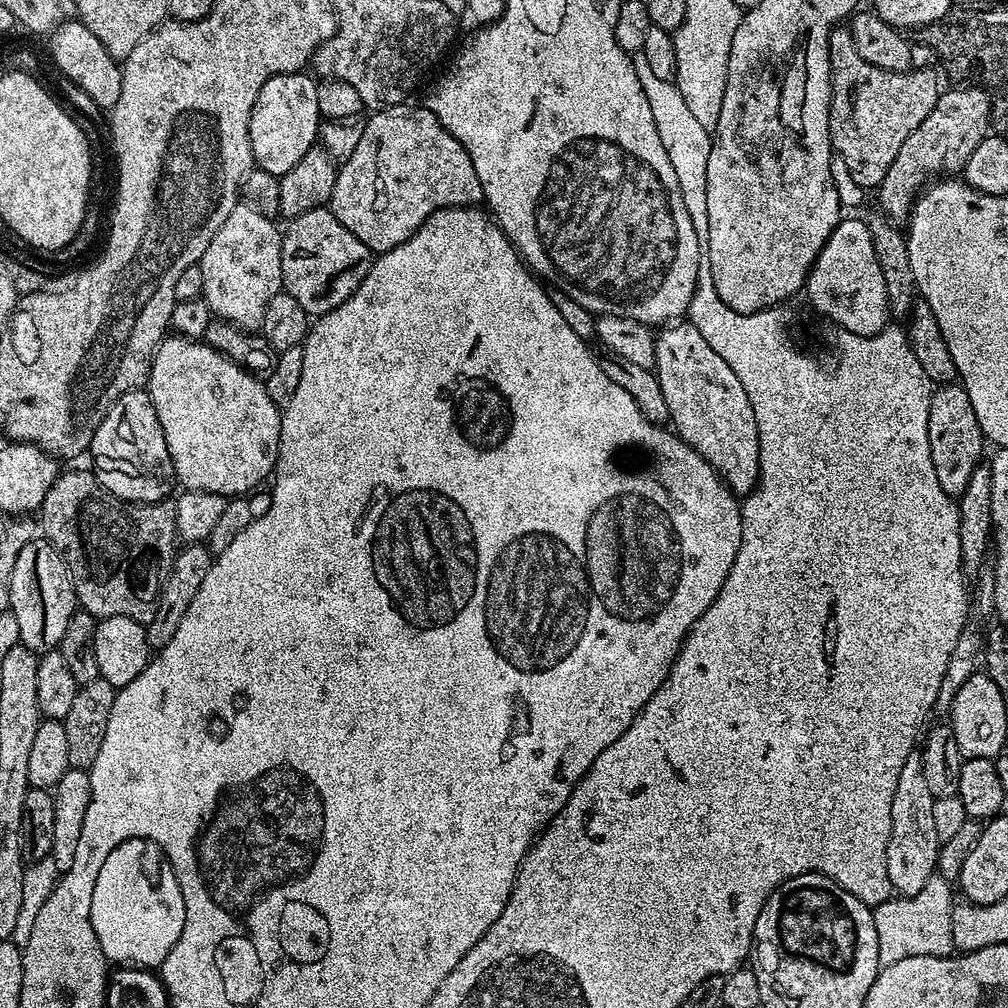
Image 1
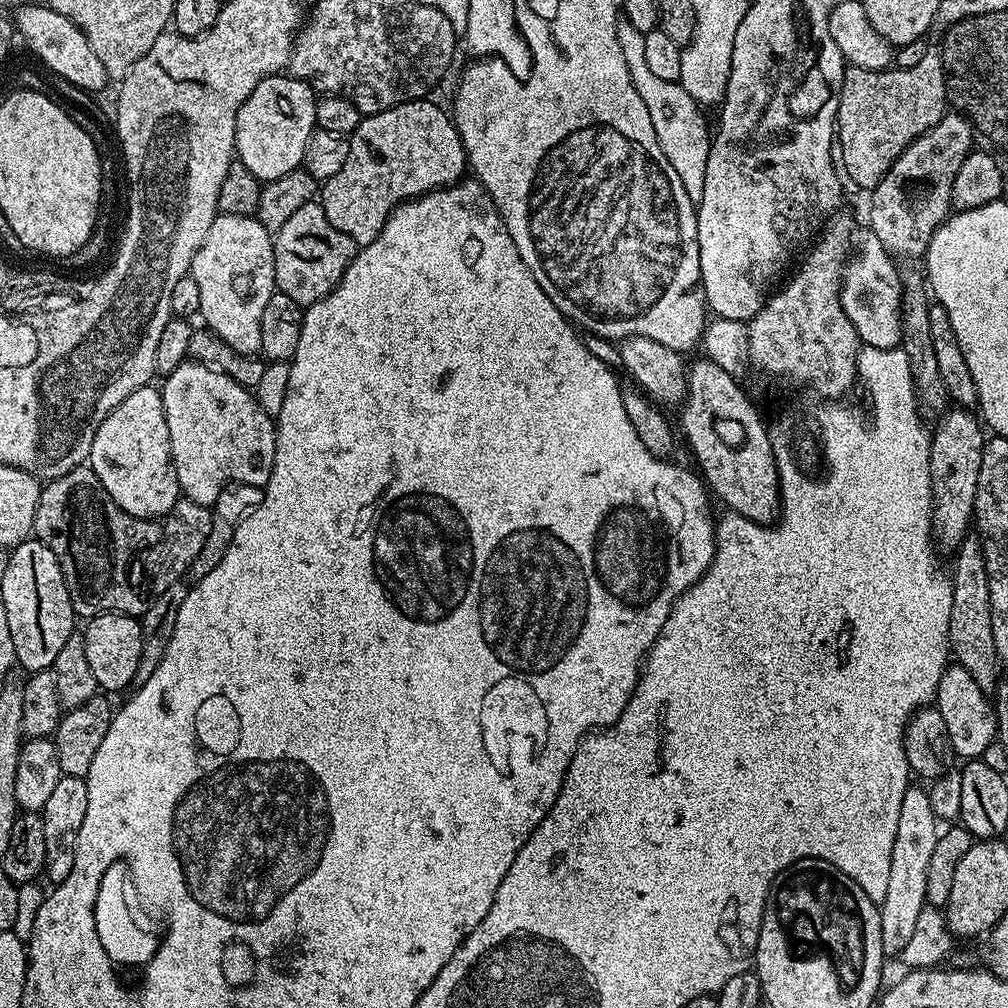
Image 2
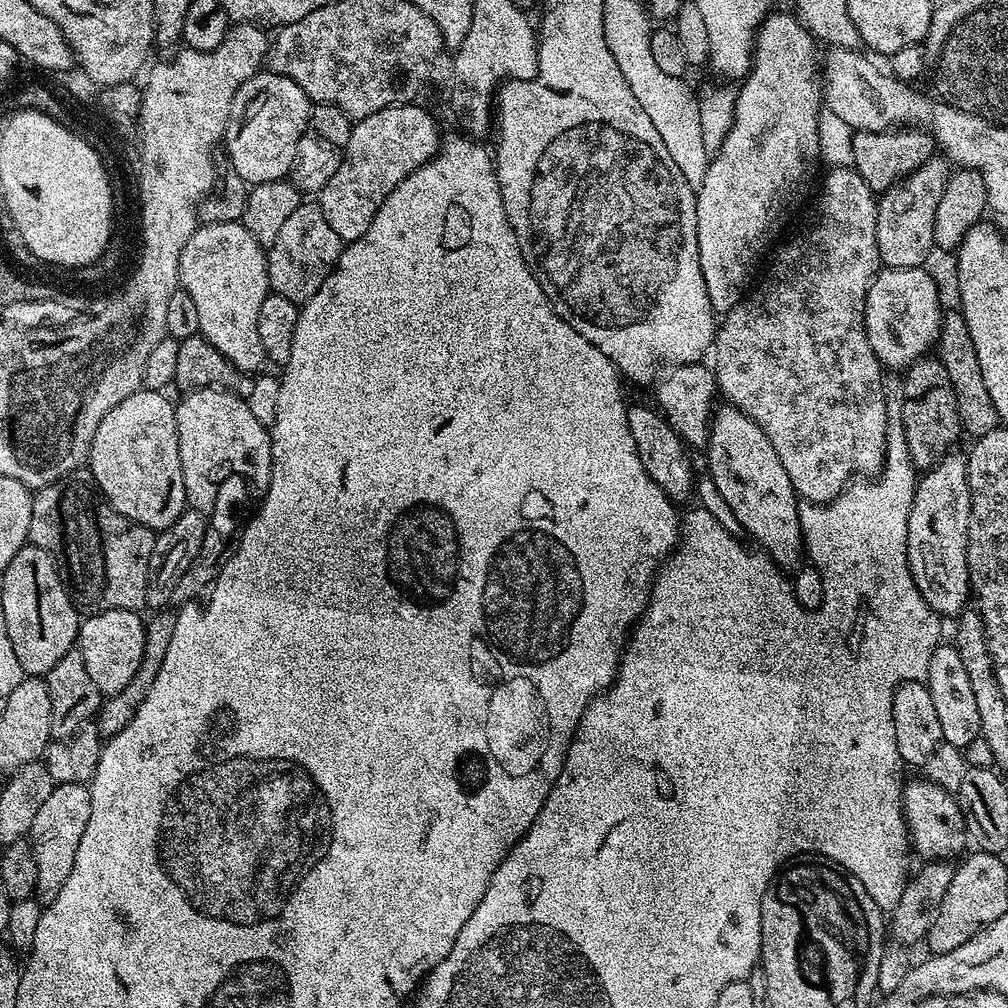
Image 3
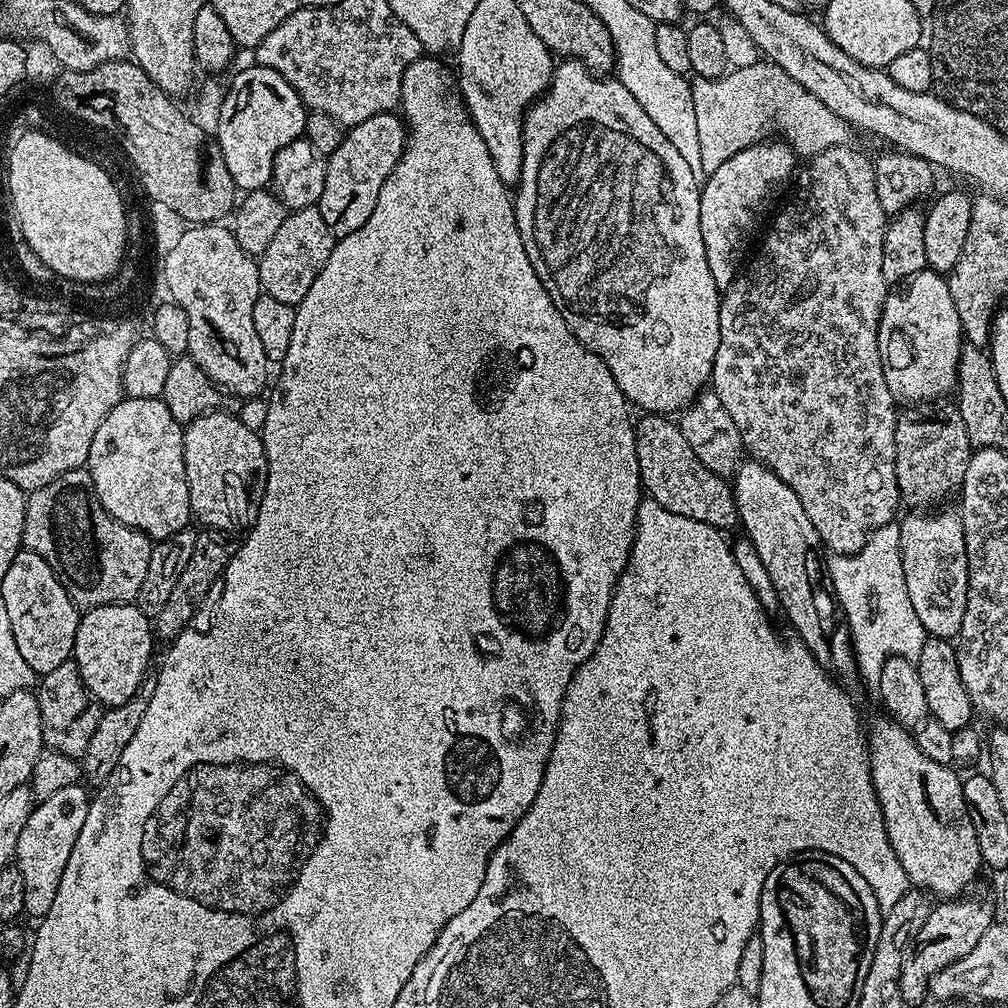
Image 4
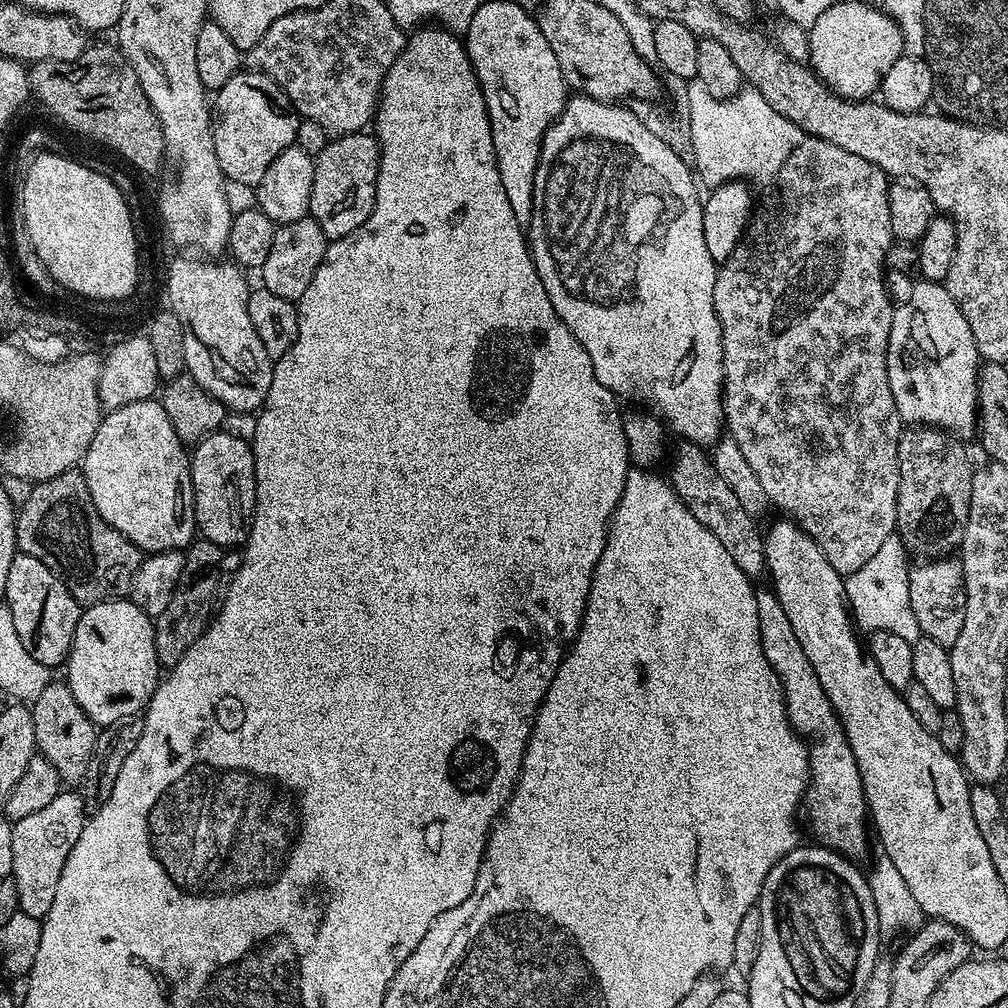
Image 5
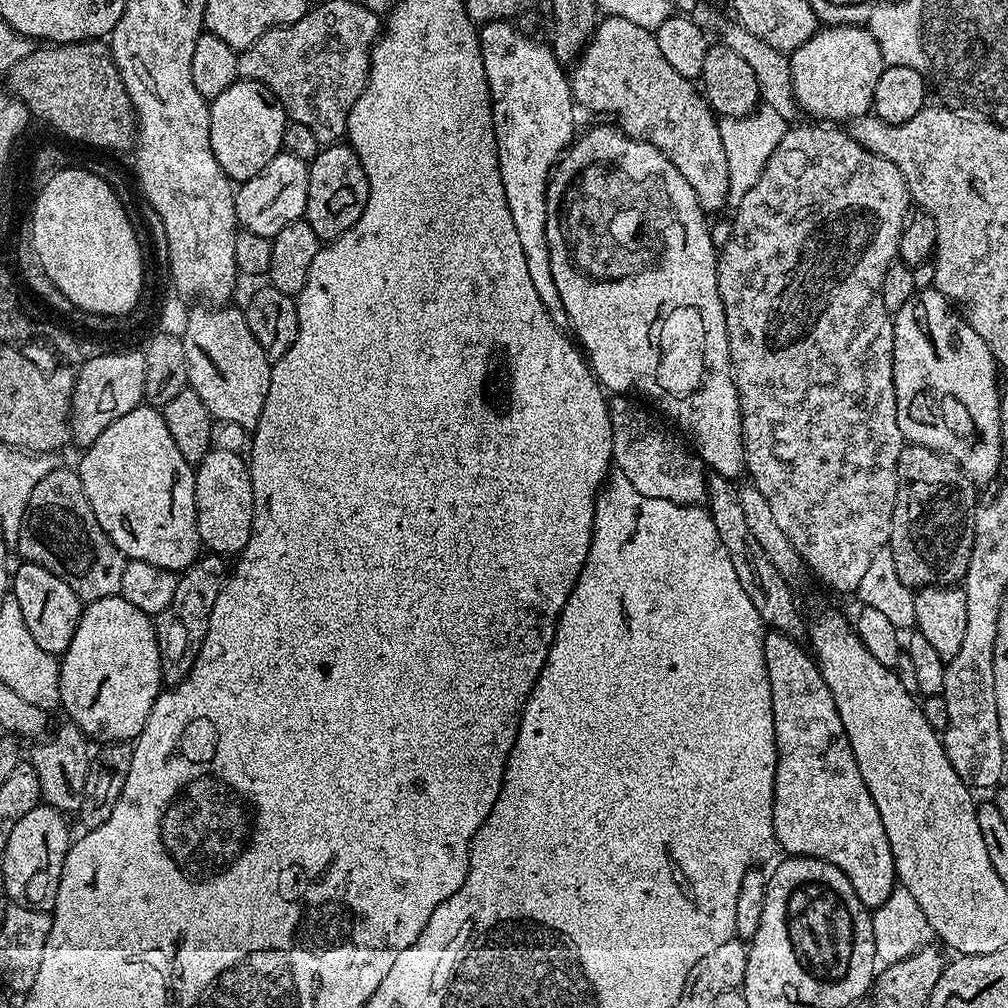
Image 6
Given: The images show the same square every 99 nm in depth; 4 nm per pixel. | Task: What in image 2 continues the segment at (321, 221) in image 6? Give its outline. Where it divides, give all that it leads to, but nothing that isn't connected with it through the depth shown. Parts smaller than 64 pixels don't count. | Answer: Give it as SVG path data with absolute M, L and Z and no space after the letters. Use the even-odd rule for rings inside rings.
M432 98L411 100L373 116L364 116L360 125L348 137L348 145L350 154L346 154L342 170L319 185L318 203L330 226L342 230L342 234L346 234L358 246L369 244L374 242L374 238L378 238L382 226L386 226L390 214L398 205L457 183L466 172L464 143L460 132L453 124L451 115L445 109L443 112Z

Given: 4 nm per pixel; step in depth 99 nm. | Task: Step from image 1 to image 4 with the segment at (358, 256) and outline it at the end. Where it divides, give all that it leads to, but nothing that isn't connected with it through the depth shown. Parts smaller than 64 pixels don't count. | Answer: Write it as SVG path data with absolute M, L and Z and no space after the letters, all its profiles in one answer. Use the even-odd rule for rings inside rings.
M319 207L289 211L278 234L258 258L263 295L293 306L300 304L302 298L306 298L306 290L310 290L314 278L322 274L322 266L326 266L326 258L330 258L336 242L337 237L333 236L326 222L322 222Z

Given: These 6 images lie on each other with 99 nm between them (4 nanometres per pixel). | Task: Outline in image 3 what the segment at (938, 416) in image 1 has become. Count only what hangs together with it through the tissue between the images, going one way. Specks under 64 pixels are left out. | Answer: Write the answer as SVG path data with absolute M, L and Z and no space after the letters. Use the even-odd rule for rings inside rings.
M953 450L933 464L916 481L914 502L910 506L910 522L906 528L908 569L918 586L918 594L941 618L959 617L970 600L968 582L968 531L970 530L970 486L968 485L968 458L963 451Z

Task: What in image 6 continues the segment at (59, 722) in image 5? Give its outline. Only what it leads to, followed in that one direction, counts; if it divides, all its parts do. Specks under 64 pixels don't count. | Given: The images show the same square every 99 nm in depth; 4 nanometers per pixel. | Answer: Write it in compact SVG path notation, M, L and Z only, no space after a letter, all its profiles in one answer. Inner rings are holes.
M63 723L56 729L53 727L39 742L33 743L36 745L32 748L30 762L40 779L41 801L49 804L51 808L57 808L59 812L76 814L80 811L82 794L86 790L86 774L90 759L87 744L90 744L90 740L77 724Z

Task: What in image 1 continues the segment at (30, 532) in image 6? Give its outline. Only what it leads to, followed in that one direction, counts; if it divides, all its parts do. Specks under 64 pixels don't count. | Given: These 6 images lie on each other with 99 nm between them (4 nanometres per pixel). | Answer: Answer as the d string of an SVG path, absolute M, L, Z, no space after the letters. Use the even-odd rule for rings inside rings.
M87 467L85 468L76 468L73 472L68 472L68 470L61 471L60 475L56 477L55 482L50 486L50 490L46 490L46 498L38 509L38 517L40 516L40 520L38 519L39 531L42 533L43 539L49 540L60 551L60 556L68 567L68 573L72 576L72 585L76 591L77 605L83 611L89 612L91 616L97 617L100 620L114 618L115 616L134 618L134 622L146 626L154 618L154 610L158 610L160 586L163 584L165 576L168 575L168 571L172 568L172 561L175 560L178 551L176 505L171 499L159 500L153 504L134 504L118 498L114 494L110 494L110 490L106 490L101 486L95 471L89 470Z

